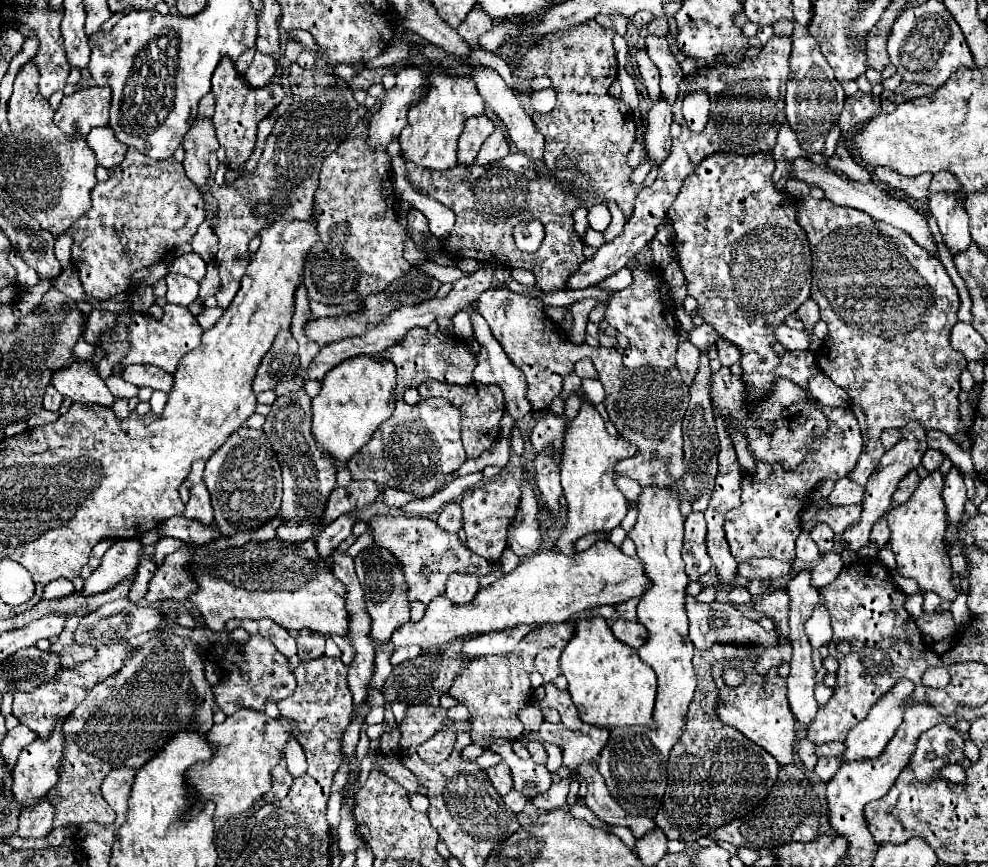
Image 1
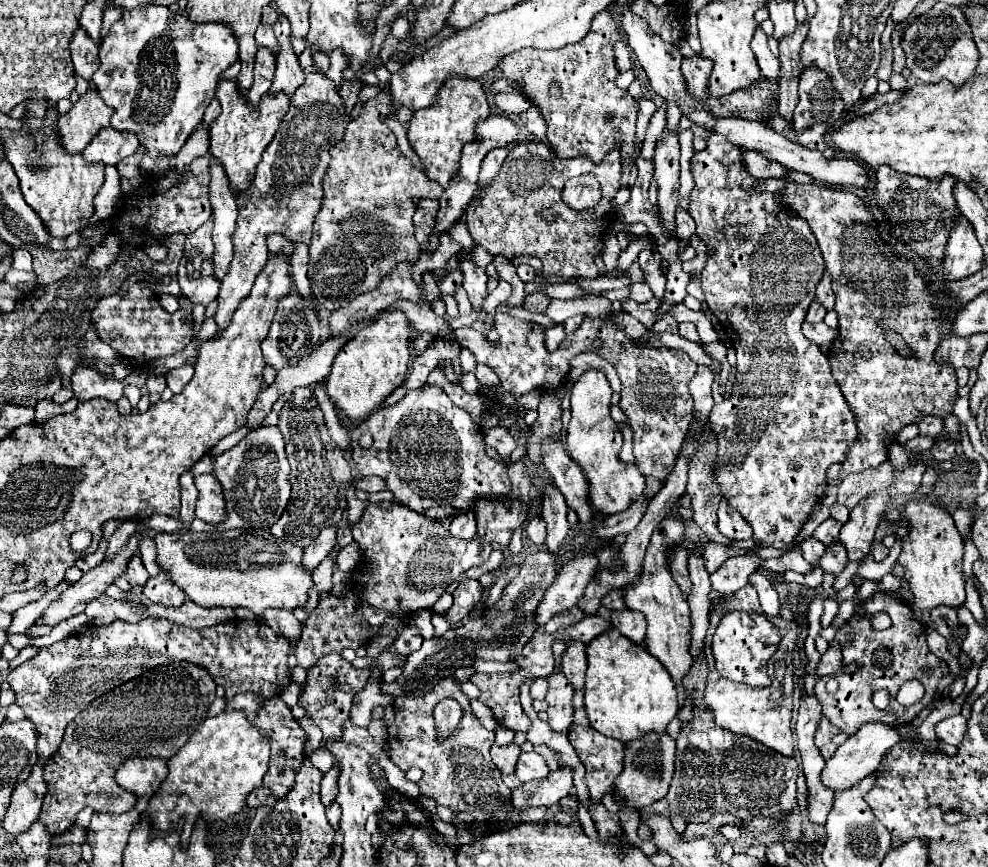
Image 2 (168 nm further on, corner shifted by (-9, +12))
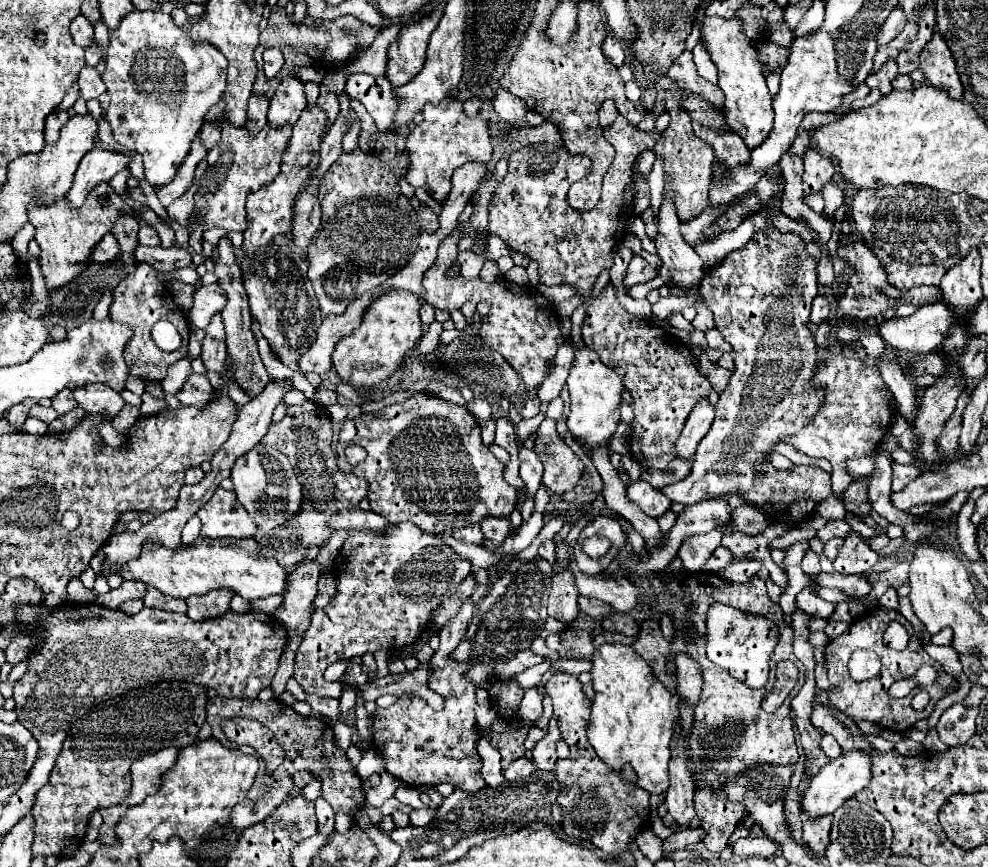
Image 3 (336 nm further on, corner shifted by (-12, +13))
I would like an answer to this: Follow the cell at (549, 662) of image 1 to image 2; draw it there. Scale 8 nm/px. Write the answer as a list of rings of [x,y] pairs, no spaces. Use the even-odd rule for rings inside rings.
[[[552,673],[548,677],[548,693],[546,693],[546,701],[548,701],[548,721],[552,725],[552,729],[566,733],[566,729],[572,723],[572,695],[574,689],[568,683],[568,679],[560,673]]]

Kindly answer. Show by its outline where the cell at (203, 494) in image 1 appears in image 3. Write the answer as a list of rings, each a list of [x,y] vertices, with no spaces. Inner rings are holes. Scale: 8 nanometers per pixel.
[[[217,488],[211,500],[197,512],[203,522],[201,536],[205,538],[253,538],[257,524],[229,490]]]

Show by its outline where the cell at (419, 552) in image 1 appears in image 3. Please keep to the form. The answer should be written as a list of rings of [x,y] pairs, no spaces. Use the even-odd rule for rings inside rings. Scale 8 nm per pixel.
[[[401,522],[389,526],[385,534],[351,532],[337,558],[333,560],[331,572],[337,580],[337,592],[323,610],[313,612],[311,626],[305,632],[305,638],[295,654],[293,678],[307,694],[339,699],[343,684],[338,681],[323,681],[325,668],[339,660],[351,660],[355,656],[375,654],[379,650],[399,652],[405,646],[415,644],[419,640],[419,634],[425,630],[425,624],[429,624],[437,606],[445,602],[471,572],[471,564],[461,556],[453,554],[453,550],[443,544],[441,538],[423,532],[413,522]]]

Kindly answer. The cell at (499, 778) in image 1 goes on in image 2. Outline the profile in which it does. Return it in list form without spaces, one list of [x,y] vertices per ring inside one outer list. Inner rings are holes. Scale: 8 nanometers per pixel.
[[[510,743],[510,745],[492,745],[490,749],[490,755],[492,755],[492,761],[496,763],[496,767],[504,773],[504,775],[512,775],[514,773],[514,767],[516,767],[516,761],[518,761],[518,755],[520,755],[520,747]]]

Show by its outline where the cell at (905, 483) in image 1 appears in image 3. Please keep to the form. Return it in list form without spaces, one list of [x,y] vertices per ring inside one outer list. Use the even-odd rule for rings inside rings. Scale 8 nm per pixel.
[[[893,464],[893,484],[891,490],[899,492],[903,490],[911,480],[915,480],[921,474],[921,470],[917,466],[903,466],[903,464]]]

